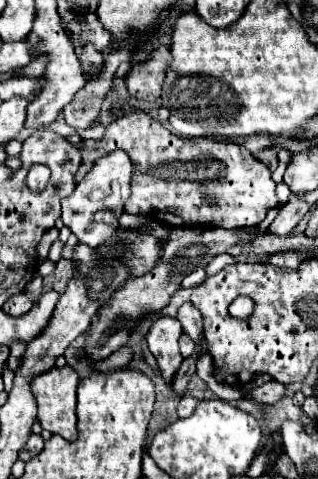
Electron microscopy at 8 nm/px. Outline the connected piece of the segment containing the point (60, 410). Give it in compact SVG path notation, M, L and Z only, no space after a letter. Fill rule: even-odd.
M64 366L64 368L52 368L40 376L32 378L32 394L36 398L36 406L38 406L38 422L44 430L52 432L52 434L60 434L66 440L74 440L78 436L76 432L76 388L78 388L78 374L72 366Z

